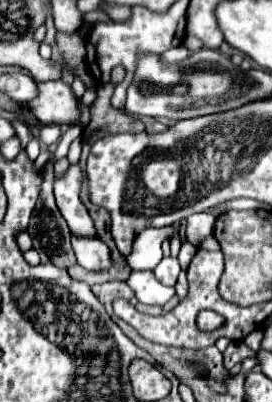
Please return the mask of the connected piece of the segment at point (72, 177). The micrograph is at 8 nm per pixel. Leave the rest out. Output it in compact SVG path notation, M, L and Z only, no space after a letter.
M70 164L68 170L54 180L56 204L74 234L94 238L96 230L92 224L92 218L78 196L80 184L82 184L82 170L78 168L78 164Z

